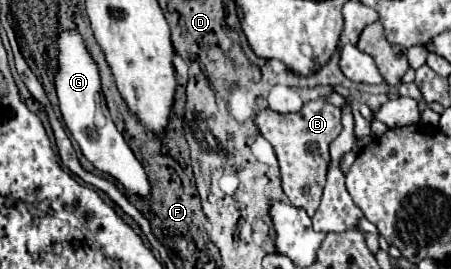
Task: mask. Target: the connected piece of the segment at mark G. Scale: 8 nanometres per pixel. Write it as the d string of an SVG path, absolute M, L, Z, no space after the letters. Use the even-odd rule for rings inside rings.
M63 30L57 38L57 72L55 72L55 90L59 96L59 108L61 116L65 120L67 130L77 140L83 156L101 172L111 174L115 180L119 180L131 194L137 194L141 198L147 198L151 192L147 174L139 160L133 156L131 148L127 146L123 134L115 128L105 104L103 104L103 90L101 90L101 76L95 60L91 58L87 44L83 36L77 30ZM97 104L103 104L103 112L107 116L107 124L103 128L97 128L93 124L93 116L97 110Z

